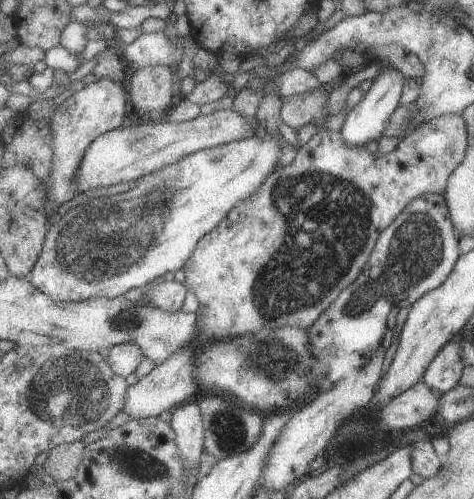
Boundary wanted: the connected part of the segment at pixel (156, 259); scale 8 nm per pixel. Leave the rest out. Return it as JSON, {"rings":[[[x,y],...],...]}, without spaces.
{"rings":[[[267,134],[263,140],[254,136],[239,141],[232,141],[220,146],[196,151],[195,153],[186,155],[178,162],[162,167],[160,170],[151,172],[149,175],[144,175],[136,182],[133,188],[128,188],[127,192],[109,194],[108,196],[104,196],[104,192],[100,192],[100,196],[95,197],[86,195],[77,196],[76,194],[76,200],[72,200],[72,208],[68,208],[60,220],[51,226],[50,229],[48,227],[48,230],[46,230],[40,254],[28,272],[28,281],[36,290],[49,296],[50,300],[54,303],[78,302],[90,297],[120,298],[130,288],[137,286],[142,288],[142,286],[150,283],[153,278],[162,276],[166,272],[174,272],[179,268],[183,268],[183,264],[190,258],[190,254],[195,249],[195,245],[200,240],[200,237],[204,236],[211,228],[214,228],[232,207],[235,207],[241,200],[244,200],[245,196],[251,195],[262,184],[268,173],[274,170],[273,168],[280,156],[281,147],[282,144],[277,139],[270,138]]]}

